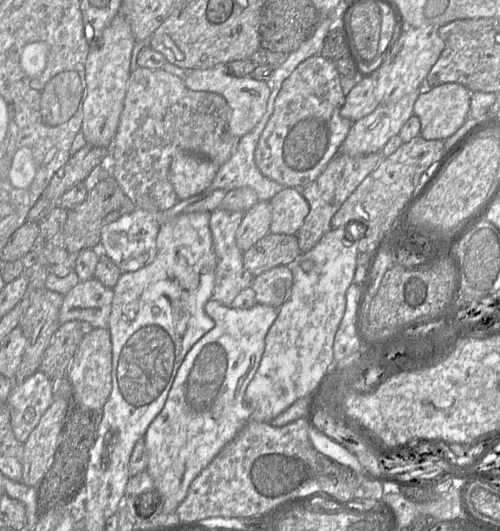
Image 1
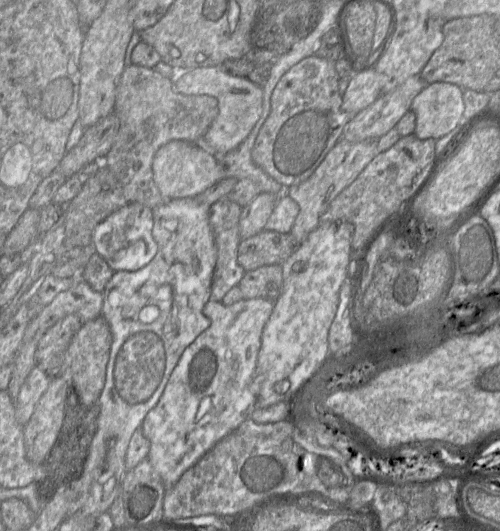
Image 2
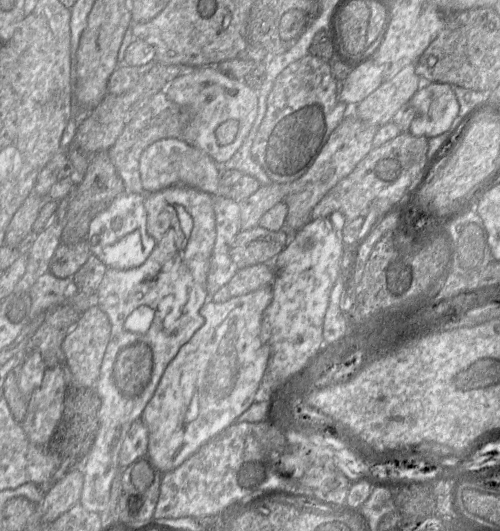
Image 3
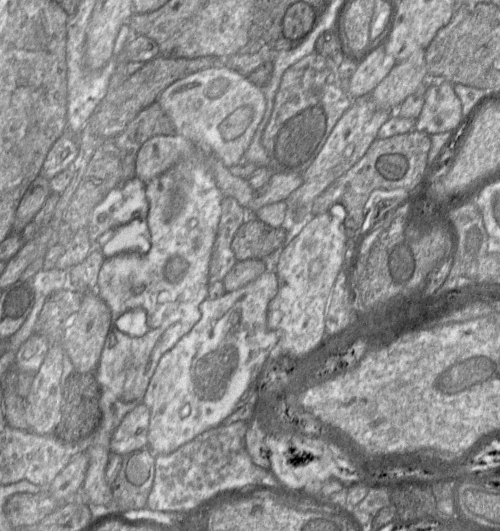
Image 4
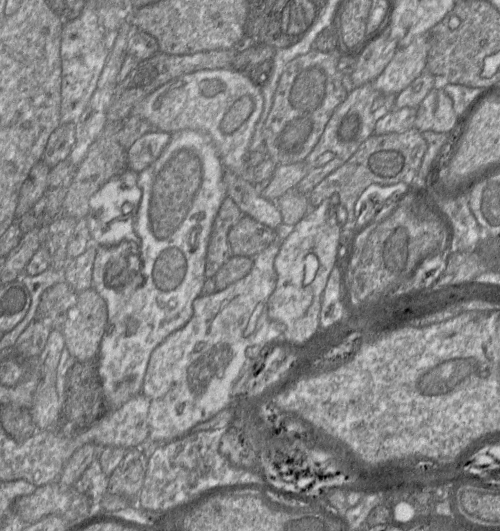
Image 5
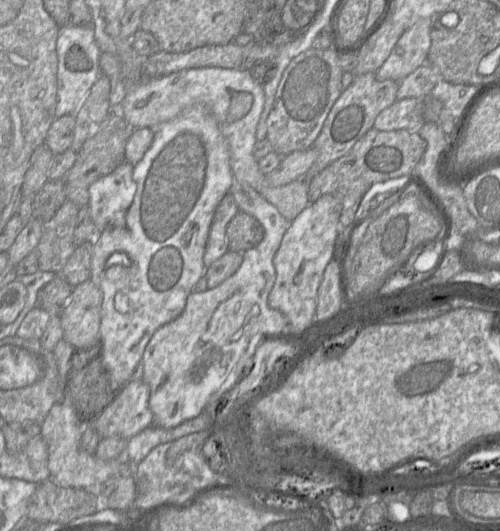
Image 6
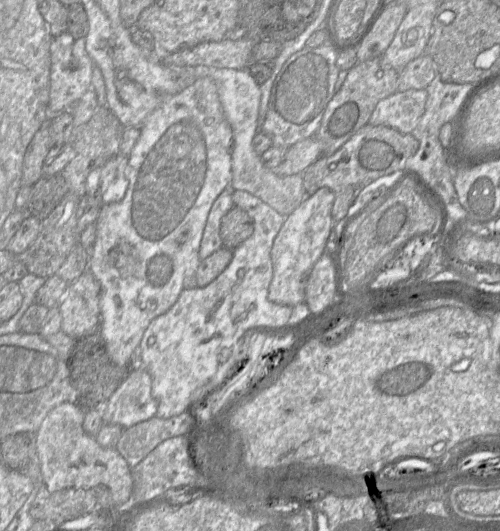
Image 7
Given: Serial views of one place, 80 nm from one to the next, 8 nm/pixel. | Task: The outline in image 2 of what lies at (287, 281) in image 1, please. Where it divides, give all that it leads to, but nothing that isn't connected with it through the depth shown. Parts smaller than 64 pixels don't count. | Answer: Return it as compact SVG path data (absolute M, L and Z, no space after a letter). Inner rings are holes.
M279 264L247 271L238 284L243 299L263 298L273 303L282 294L282 267Z

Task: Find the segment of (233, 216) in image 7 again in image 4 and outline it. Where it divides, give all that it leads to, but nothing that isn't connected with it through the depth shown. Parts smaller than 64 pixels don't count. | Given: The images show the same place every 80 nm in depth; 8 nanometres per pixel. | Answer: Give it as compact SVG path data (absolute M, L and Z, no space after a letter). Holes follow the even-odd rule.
M249 217L239 227L233 237L231 248L236 261L247 259L264 260L273 254L284 244L286 231L280 228L273 228L269 225Z

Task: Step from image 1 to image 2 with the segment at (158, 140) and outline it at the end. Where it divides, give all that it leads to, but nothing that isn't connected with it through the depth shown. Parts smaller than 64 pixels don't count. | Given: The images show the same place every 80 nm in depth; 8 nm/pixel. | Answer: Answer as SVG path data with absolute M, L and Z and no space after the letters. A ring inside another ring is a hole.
M134 64L125 67L117 84L114 108L120 127L110 151L102 162L120 181L128 203L139 203L152 210L166 202L153 178L152 162L156 152L172 140L184 140L204 150L210 150L205 135L218 112L218 101L212 96L184 95L176 90L173 79L161 75L153 68Z

